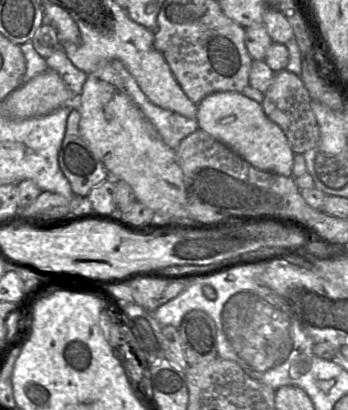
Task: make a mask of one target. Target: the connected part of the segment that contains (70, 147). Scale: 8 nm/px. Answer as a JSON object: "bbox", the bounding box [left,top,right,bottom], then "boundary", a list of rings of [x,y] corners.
{"bbox":[58,108,108,198],"boundary":[[[72,108],[58,153],[58,165],[73,193],[85,198],[92,188],[108,179],[108,172],[82,138],[79,123],[80,113],[76,108]]]}

